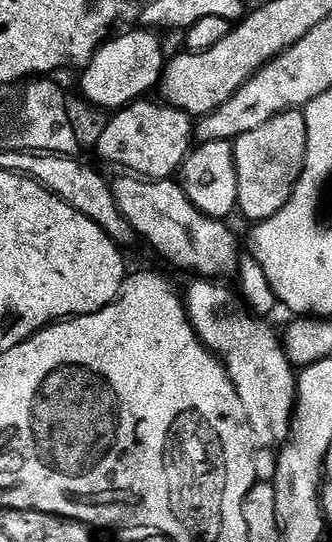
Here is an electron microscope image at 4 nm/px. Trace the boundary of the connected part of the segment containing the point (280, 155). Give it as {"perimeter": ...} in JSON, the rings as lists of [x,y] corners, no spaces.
{"perimeter":[[[291,109],[287,113],[278,113],[269,123],[261,123],[257,131],[249,131],[235,138],[235,174],[237,175],[238,212],[244,213],[251,223],[258,223],[277,215],[289,203],[295,190],[295,184],[303,174],[303,164],[307,158],[307,128],[302,112]]]}

